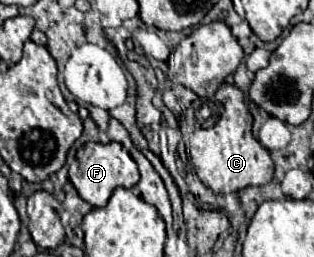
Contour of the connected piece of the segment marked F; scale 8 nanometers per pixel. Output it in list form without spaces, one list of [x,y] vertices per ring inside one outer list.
[[[110,141],[110,143],[86,143],[78,149],[76,161],[70,165],[70,181],[76,187],[78,195],[88,201],[92,207],[104,207],[116,187],[132,189],[140,179],[138,165],[130,157],[130,153],[124,149],[122,143]]]

